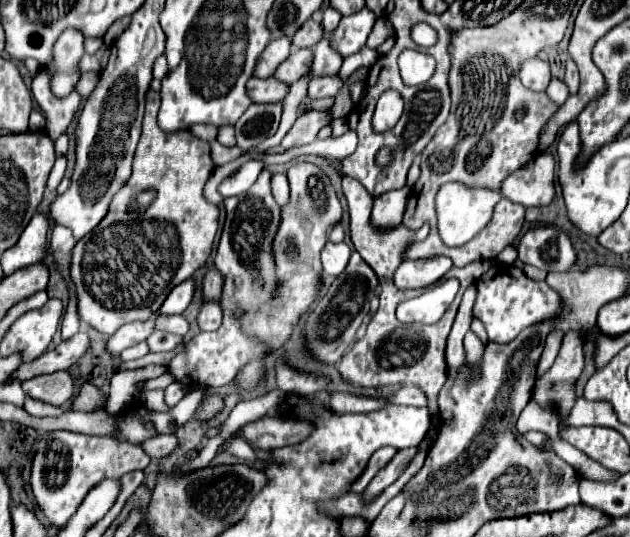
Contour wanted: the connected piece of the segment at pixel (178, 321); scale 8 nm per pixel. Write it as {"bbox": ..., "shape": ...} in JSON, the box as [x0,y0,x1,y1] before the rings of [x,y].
{"bbox":[155,316,189,336],"shape":[[[159,316],[155,320],[155,330],[185,336],[189,332],[189,322],[183,316]]]}

